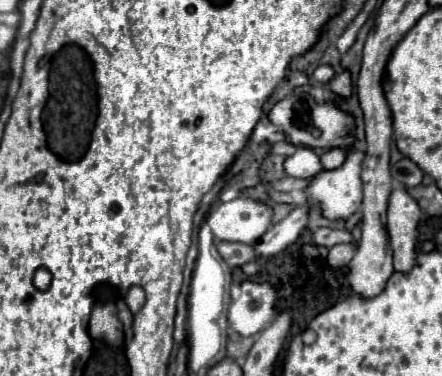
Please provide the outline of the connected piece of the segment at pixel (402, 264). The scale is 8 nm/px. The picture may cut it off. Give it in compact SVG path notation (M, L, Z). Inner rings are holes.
M404 186L394 188L388 198L388 232L394 250L394 270L408 272L416 262L416 228L420 222L420 206Z

